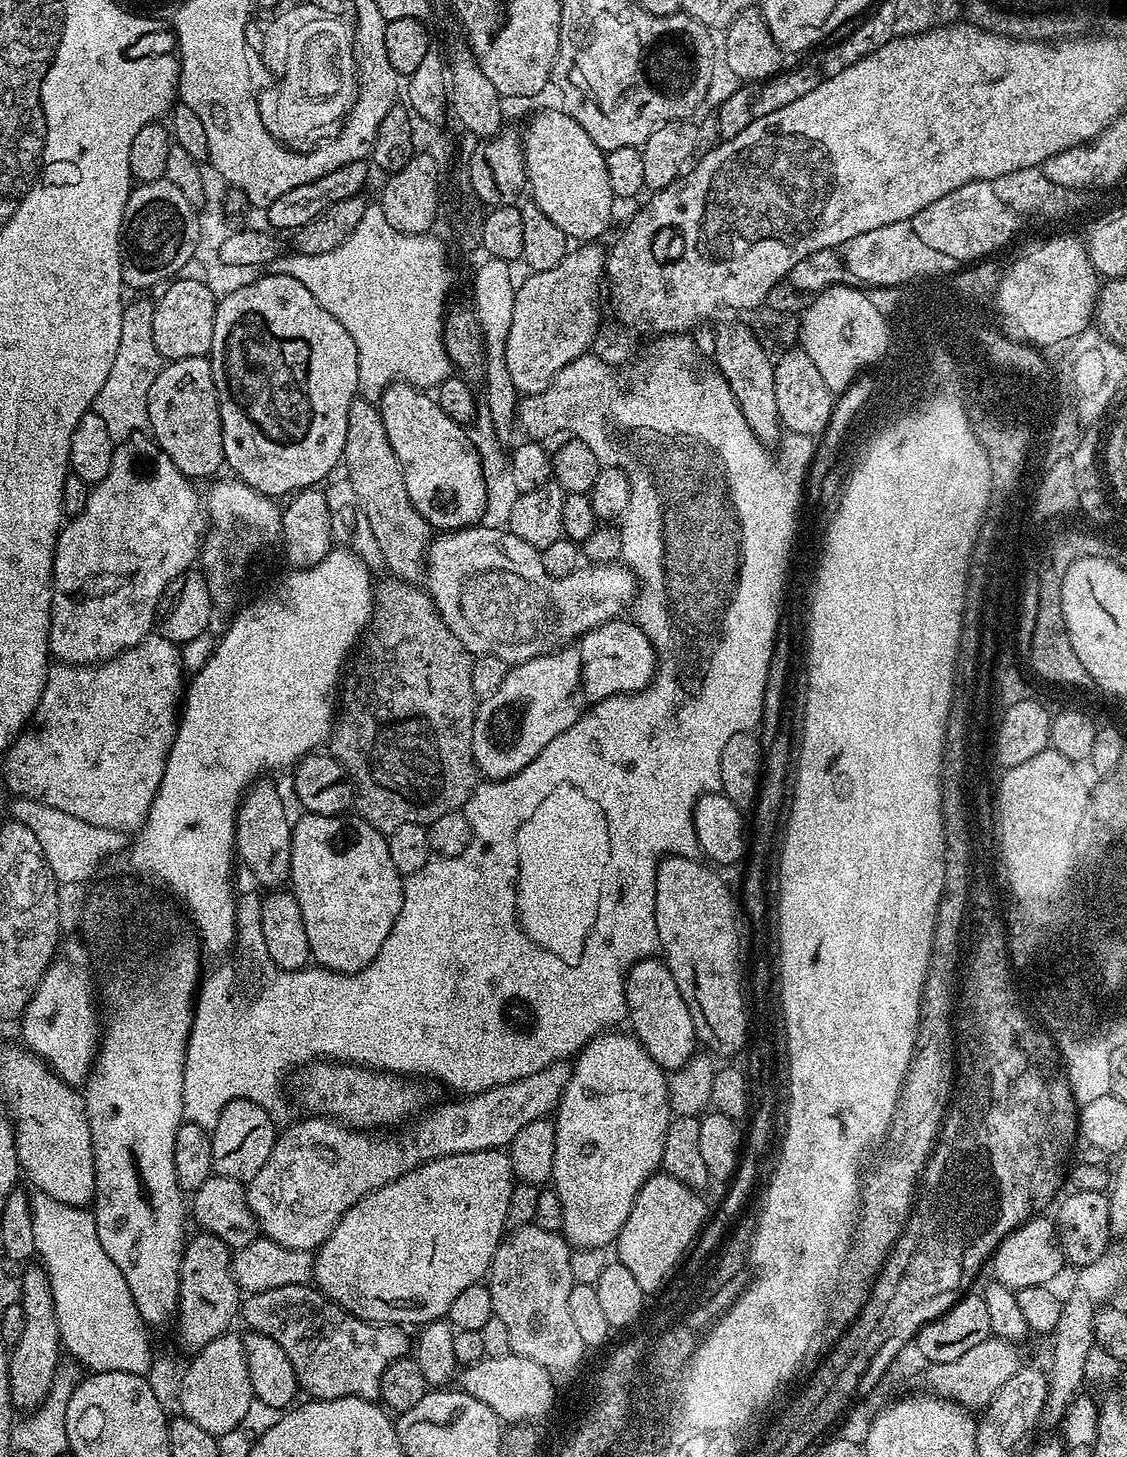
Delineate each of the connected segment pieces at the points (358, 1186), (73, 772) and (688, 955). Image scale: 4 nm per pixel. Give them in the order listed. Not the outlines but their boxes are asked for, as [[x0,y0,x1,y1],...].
[[246,1062,572,1252],[3,634,186,834],[656,856,748,1056]]

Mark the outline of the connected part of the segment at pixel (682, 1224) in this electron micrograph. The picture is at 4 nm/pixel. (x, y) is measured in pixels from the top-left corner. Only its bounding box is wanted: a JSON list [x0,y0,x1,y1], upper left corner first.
[614,1170,706,1294]

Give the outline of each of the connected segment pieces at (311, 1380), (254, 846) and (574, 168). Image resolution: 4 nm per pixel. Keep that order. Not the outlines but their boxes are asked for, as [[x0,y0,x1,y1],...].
[[239,1284,410,1400],[235,778,293,890],[522,110,614,242]]

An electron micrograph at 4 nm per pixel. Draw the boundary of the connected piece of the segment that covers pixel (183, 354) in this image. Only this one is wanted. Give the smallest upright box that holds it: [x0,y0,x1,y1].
[152,279,218,362]

